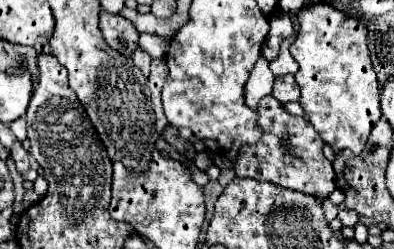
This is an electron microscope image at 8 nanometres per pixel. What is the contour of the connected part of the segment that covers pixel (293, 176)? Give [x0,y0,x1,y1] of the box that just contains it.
[236,95,336,199]

